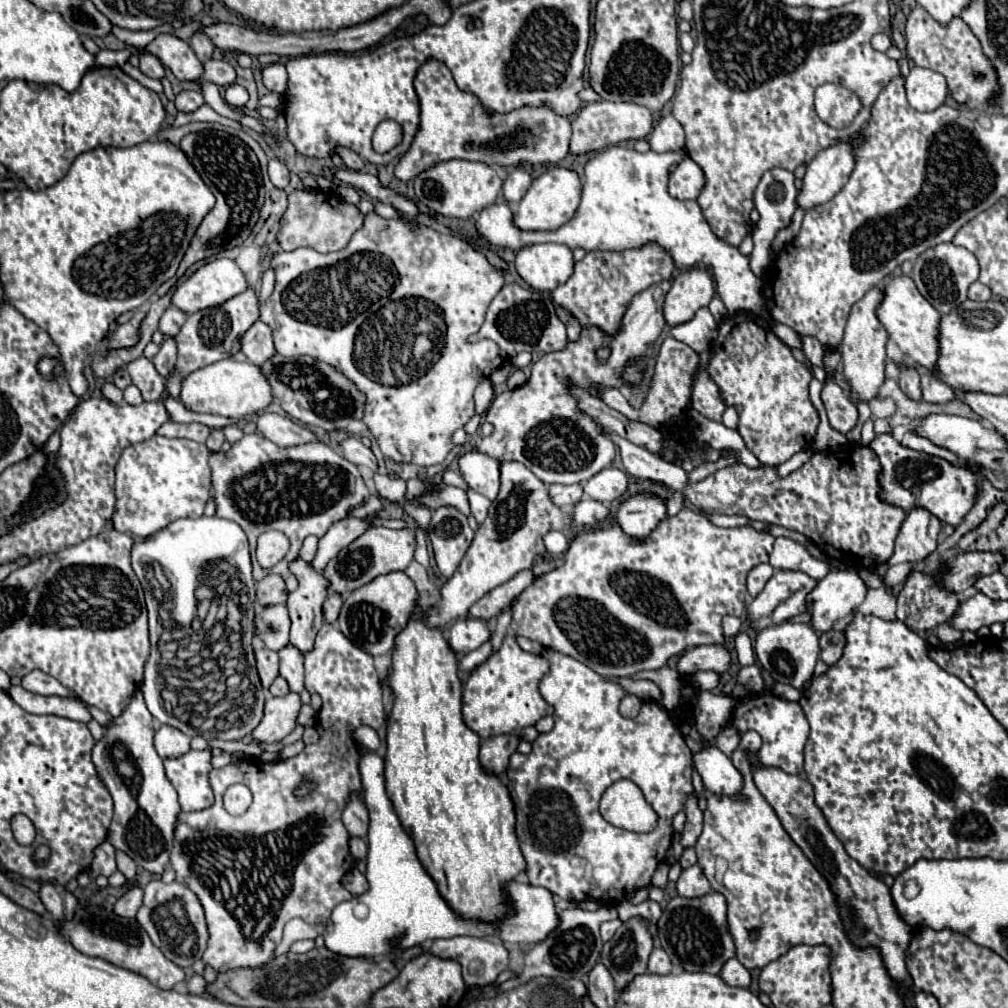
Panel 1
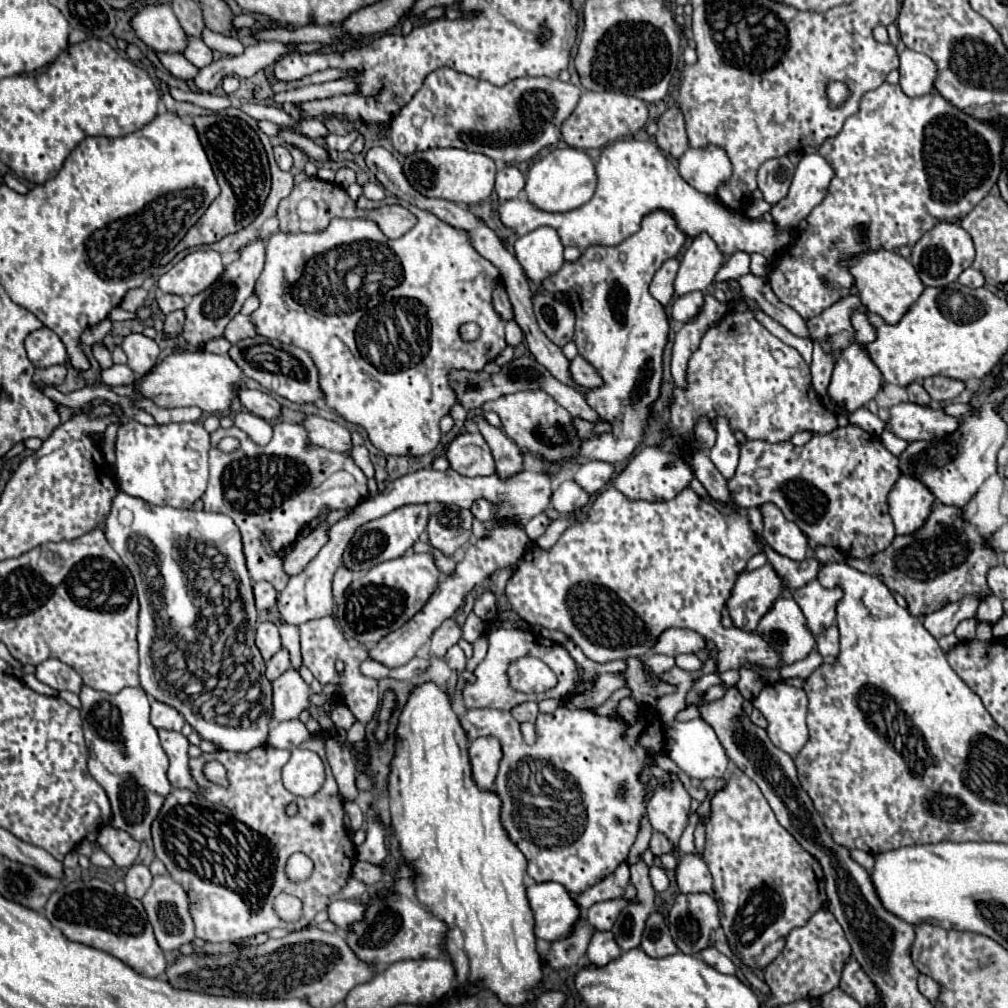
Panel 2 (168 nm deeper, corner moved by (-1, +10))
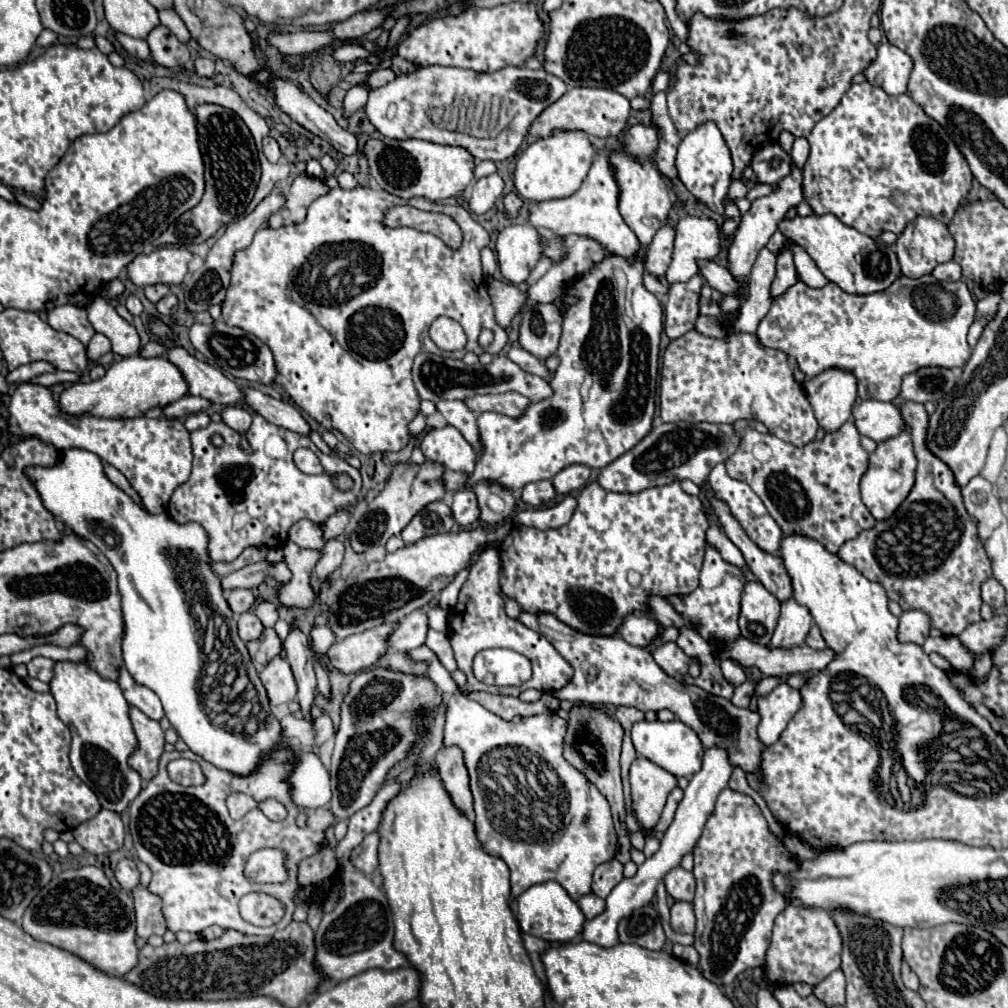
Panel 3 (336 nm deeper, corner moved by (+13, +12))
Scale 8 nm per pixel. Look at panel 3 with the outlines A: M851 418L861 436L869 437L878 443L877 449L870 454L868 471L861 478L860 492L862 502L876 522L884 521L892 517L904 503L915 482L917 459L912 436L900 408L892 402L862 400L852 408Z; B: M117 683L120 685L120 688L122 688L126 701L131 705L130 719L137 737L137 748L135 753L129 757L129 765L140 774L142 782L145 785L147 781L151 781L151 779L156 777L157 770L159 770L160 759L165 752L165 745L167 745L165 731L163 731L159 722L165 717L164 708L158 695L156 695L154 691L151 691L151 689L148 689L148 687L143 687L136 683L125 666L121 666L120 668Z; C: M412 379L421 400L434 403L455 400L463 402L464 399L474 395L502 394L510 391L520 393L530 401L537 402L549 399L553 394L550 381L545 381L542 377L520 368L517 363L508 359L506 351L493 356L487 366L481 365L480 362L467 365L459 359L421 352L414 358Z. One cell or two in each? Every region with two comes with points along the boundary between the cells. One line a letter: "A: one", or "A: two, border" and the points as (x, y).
A: two, border (907, 429), (892, 436), (878, 443)
B: two, border (131, 707), (139, 708), (148, 717), (158, 721)
C: one

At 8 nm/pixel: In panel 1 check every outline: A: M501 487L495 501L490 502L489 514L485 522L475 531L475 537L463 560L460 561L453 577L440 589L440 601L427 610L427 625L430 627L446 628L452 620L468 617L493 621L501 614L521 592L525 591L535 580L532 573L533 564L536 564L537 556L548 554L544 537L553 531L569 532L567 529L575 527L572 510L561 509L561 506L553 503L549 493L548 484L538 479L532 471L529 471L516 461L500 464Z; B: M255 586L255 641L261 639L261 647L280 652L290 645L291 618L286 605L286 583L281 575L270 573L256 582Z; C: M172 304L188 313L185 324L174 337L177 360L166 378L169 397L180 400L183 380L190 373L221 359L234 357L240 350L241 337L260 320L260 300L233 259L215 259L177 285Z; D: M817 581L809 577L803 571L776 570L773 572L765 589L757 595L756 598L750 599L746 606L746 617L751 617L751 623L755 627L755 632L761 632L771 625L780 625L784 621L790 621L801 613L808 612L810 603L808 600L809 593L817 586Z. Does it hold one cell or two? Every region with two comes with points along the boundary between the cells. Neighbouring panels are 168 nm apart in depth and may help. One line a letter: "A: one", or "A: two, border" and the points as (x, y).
A: two, border (531, 570), (518, 572), (491, 588), (468, 609), (469, 616)
B: two, border (285, 604), (273, 603), (257, 606)
C: two, border (250, 286), (221, 304), (202, 308), (188, 315)
D: one

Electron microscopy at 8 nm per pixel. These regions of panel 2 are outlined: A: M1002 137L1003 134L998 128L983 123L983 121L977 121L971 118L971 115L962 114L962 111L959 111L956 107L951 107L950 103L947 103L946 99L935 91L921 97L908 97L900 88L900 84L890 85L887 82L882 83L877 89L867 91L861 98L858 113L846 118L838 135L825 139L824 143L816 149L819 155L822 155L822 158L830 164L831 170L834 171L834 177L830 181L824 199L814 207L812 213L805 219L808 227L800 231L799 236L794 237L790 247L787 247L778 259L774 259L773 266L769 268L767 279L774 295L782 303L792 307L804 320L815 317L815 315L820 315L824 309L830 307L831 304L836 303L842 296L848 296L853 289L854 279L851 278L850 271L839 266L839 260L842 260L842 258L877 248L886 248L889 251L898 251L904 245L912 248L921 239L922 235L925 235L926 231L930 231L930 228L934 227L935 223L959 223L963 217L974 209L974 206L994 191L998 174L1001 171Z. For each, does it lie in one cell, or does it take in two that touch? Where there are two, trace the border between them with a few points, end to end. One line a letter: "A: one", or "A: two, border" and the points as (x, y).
A: one

